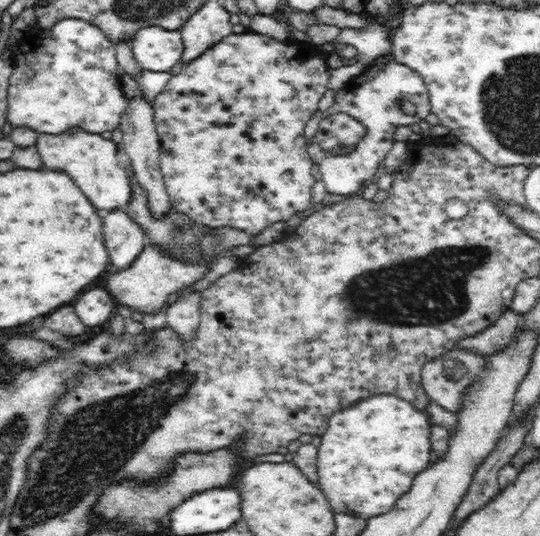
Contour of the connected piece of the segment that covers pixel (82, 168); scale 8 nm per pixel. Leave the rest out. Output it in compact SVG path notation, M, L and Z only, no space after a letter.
M70 128L56 135L40 134L36 145L44 168L64 170L76 182L81 192L92 201L99 214L123 209L132 200L130 178L117 160L119 144L112 139L105 139L97 133L85 132L82 128Z

